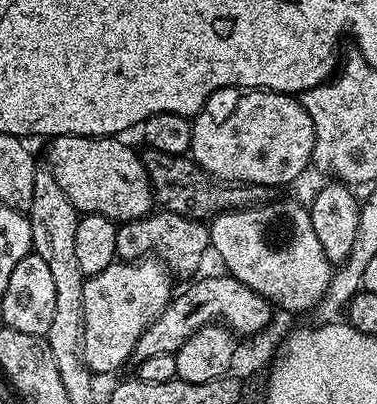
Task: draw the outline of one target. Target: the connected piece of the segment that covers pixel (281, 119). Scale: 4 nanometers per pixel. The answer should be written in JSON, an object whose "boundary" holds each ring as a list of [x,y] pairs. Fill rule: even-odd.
{"boundary":[[[220,89],[216,93],[208,96],[208,101],[199,113],[195,114],[192,121],[192,147],[190,156],[192,160],[197,161],[202,168],[218,181],[226,181],[229,183],[239,183],[241,185],[271,185],[279,187],[279,185],[288,185],[304,168],[309,168],[312,159],[312,148],[314,147],[314,123],[310,119],[310,115],[306,115],[306,111],[301,107],[299,100],[295,96],[286,93],[274,93],[267,89],[254,89],[251,91],[241,92],[241,97],[235,97],[235,92],[227,89]]]}

